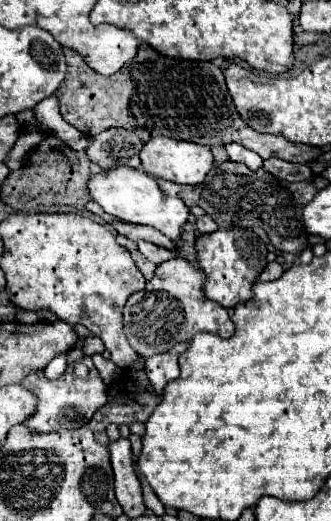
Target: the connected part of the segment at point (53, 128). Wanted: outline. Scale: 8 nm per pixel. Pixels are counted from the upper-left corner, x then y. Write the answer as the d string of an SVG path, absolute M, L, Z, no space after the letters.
M56 94L38 102L34 108L36 120L42 124L42 128L60 140L64 140L74 150L84 150L88 146L88 138L82 136L74 126L70 126L58 112L58 98Z

